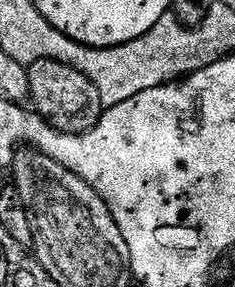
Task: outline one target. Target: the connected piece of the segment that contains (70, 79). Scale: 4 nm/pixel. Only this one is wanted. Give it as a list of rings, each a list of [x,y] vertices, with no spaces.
[[[44,59],[28,64],[30,79],[29,99],[33,103],[32,110],[40,115],[56,131],[68,135],[82,135],[89,131],[101,119],[103,108],[99,89],[91,85],[91,81],[74,67],[63,65],[54,59]]]

